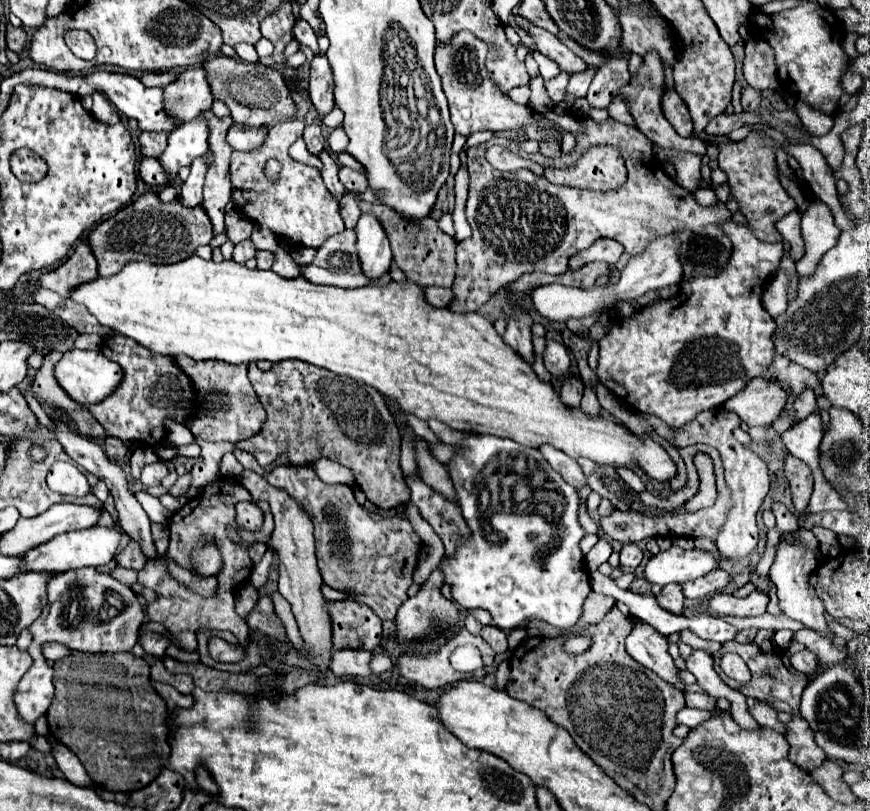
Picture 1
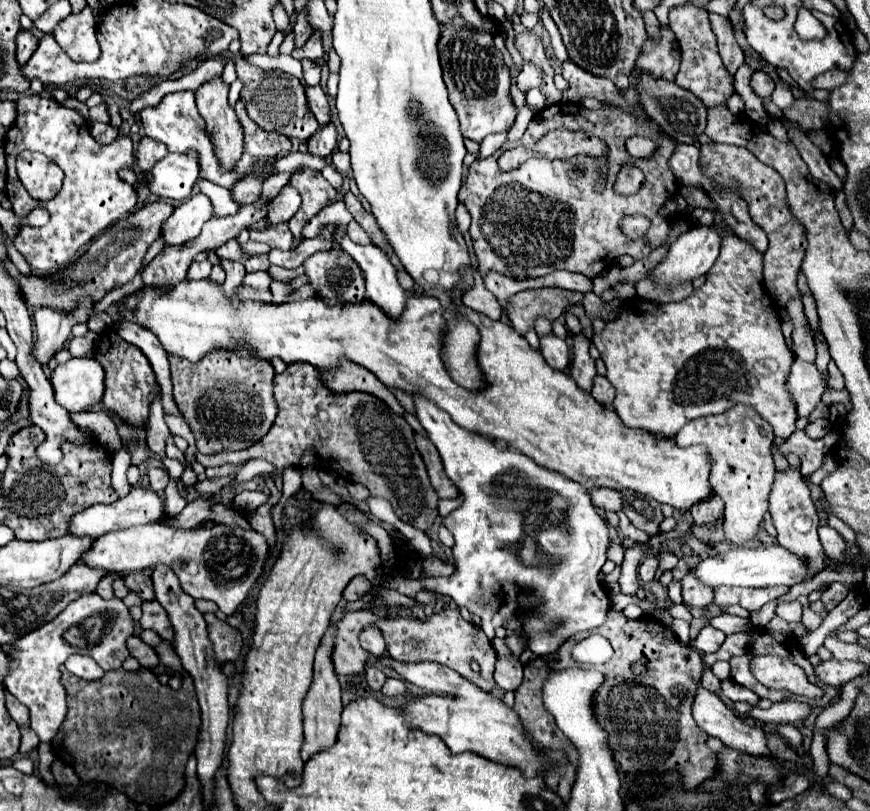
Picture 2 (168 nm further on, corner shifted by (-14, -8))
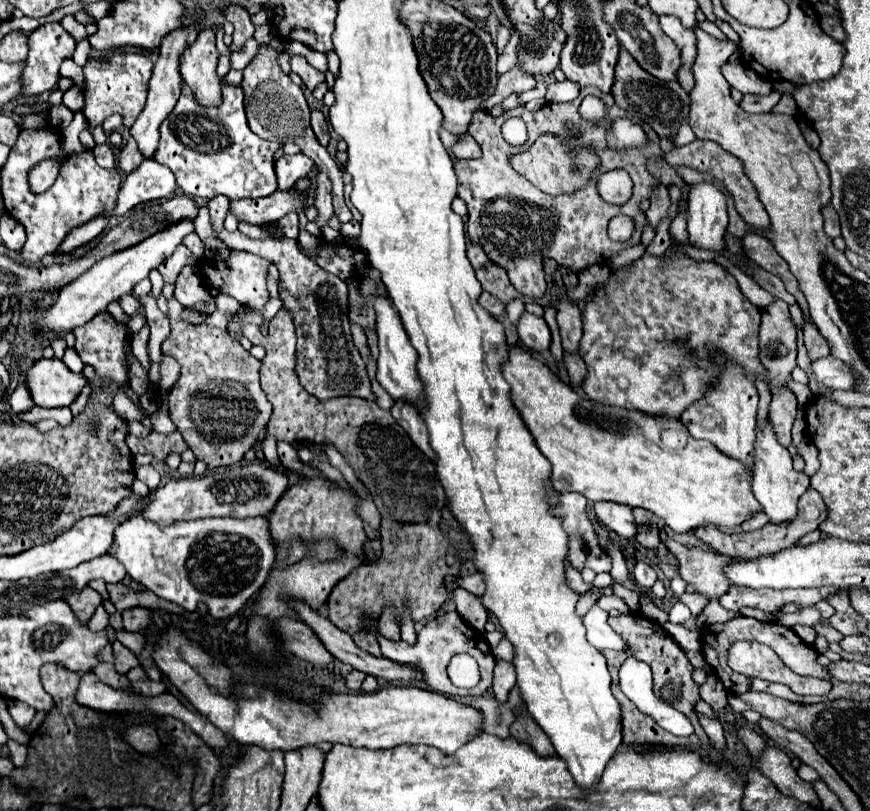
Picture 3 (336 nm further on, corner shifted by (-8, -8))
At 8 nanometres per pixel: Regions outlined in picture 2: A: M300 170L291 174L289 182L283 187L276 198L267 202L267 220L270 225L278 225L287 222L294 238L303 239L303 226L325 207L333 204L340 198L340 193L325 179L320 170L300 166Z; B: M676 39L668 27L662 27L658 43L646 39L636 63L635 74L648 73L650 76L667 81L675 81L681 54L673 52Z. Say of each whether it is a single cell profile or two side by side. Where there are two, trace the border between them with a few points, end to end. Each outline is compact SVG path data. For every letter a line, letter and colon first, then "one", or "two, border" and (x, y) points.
A: two, border (287, 185), (289, 184), (301, 199), (298, 209), (288, 222)
B: one

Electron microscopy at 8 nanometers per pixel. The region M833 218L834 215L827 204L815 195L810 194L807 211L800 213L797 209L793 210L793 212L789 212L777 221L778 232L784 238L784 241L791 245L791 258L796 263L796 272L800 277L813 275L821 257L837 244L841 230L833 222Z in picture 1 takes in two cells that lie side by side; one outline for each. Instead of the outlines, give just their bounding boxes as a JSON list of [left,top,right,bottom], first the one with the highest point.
[[796,194,841,277],[776,209,805,263]]

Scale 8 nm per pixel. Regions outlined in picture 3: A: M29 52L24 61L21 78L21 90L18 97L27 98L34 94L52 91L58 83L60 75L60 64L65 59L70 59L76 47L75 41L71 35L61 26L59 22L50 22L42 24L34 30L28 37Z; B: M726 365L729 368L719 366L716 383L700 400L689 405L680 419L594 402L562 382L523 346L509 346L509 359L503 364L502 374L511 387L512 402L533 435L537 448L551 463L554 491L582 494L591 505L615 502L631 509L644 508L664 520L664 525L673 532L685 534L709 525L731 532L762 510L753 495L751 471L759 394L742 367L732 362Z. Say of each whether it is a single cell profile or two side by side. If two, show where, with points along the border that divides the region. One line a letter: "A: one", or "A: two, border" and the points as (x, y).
A: one
B: two, border (680, 419), (691, 435), (708, 440), (724, 454), (739, 459), (750, 470)

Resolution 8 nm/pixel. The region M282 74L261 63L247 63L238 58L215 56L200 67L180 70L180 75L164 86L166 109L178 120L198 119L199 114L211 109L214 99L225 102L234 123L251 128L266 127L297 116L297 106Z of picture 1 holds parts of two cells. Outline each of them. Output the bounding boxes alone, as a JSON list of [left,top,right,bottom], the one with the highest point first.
[[202,55,297,128],[164,66,214,122]]

